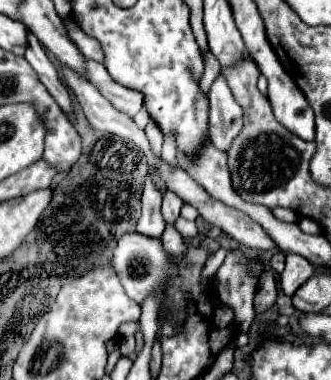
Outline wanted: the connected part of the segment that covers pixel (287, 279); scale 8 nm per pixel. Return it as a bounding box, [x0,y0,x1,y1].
[279,253,315,297]

